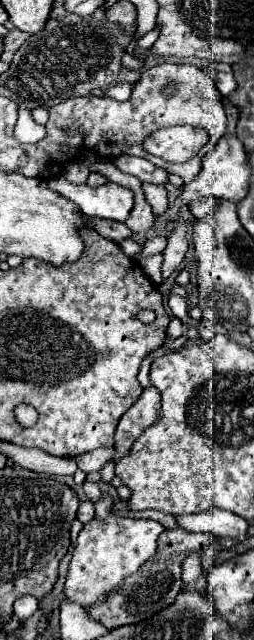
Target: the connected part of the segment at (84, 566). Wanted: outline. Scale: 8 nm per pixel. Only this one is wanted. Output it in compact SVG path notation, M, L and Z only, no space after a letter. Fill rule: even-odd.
M110 513L106 519L94 517L86 523L78 535L68 575L64 583L64 597L72 603L78 603L82 609L88 609L96 603L102 603L122 581L134 575L146 561L156 555L158 537L164 527L152 519L130 519Z

